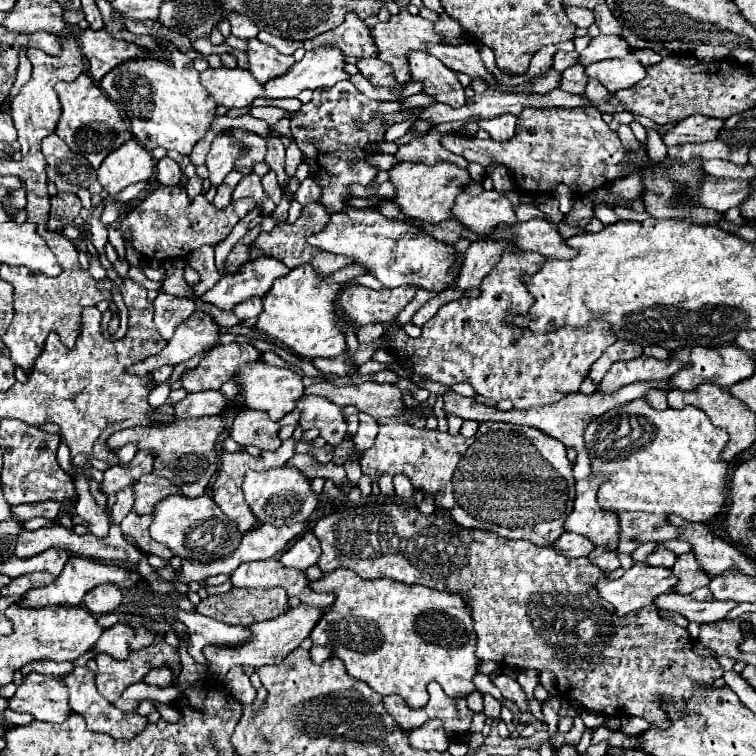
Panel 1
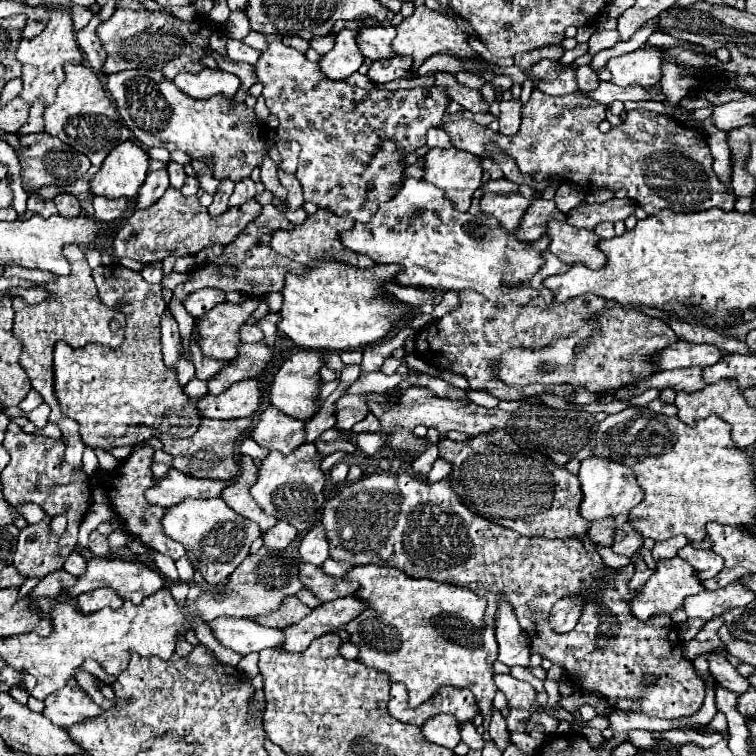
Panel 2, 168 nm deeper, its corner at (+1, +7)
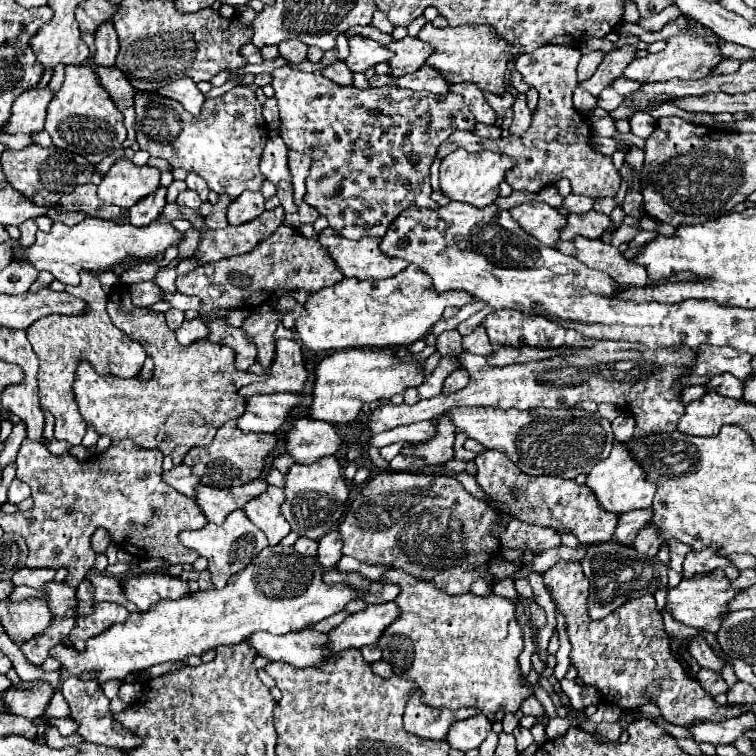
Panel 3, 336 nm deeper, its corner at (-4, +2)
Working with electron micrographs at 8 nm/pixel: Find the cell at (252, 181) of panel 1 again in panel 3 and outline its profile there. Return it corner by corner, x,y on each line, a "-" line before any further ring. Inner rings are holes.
244,192
242,196
238,196
230,208
228,208
228,222
232,226
238,226
242,222
254,220
258,214
264,212
264,196
262,192

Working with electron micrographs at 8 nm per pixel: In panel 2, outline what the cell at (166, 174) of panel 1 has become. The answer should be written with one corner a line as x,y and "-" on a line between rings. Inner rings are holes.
165,169
159,171
151,171
143,183
143,187
139,189
137,195
137,209
149,209
153,201
157,201
169,187
169,175

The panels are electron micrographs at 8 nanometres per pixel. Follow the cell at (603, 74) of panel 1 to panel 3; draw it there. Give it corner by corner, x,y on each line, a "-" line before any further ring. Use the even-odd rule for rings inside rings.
696,26
696,32
680,32
678,36
668,38
668,44
662,52
632,60
626,66
622,76
636,82
668,82
672,78
686,78
686,80
704,78
722,60
722,54
718,52
716,42
718,40
712,32
706,32
702,26

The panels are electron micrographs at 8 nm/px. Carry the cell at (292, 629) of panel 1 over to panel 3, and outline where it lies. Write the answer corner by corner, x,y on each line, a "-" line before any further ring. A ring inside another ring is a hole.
394,602
372,604
360,612
350,614
340,626
328,632
330,650
340,652
344,648
362,648
374,644
382,630
398,616
398,606

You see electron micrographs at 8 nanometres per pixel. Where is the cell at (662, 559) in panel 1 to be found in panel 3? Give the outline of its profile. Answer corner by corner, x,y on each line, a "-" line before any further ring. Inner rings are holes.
674,540
674,542
668,542
668,548
670,548
670,568
676,570
676,572
682,572
682,562
684,562
684,556
690,552
690,546

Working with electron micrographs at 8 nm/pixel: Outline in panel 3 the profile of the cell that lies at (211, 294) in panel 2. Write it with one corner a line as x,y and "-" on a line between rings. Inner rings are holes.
164,292
164,300
168,300
172,304
172,308
178,308
182,312
186,310
200,310
202,306
202,300
200,298
194,298
194,296
186,296
186,294
170,294
170,292

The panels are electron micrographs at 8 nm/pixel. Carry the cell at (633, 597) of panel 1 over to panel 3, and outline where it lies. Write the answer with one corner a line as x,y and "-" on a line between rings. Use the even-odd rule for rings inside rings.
714,570
710,574
696,574
692,578
682,578
678,586
668,590
668,598
666,598
666,610
670,612
670,616
686,626
692,628
704,628
712,634
718,632
720,628
720,616
726,610
726,604
732,600
732,596
736,594
734,588
730,588
730,580
724,576
722,570

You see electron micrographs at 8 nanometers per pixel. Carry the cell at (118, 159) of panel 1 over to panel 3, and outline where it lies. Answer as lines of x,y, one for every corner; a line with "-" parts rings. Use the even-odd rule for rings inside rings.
118,158
98,186
98,198
124,210
146,198
160,186
160,170
154,166
136,166
128,158

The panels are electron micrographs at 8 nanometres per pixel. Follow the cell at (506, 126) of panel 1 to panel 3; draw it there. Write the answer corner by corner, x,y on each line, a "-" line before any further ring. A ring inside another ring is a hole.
518,94
514,100
514,116
512,116
512,126
510,126
510,134
514,136
522,136
528,128
530,128
530,120
532,120
532,112
526,104
526,96

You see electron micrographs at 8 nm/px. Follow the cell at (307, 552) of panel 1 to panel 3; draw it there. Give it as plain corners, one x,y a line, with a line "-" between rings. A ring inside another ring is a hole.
328,532
326,536
322,536
318,540
318,562
322,564
322,568
330,570
336,566
336,562
342,558
342,540
340,540
340,534
338,532

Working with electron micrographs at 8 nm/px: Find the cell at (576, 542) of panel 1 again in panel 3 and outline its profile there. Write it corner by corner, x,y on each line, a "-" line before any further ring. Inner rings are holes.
632,510
632,512
626,512
626,514
620,514
618,518
618,526
616,526
616,534
614,534
614,540
616,542
622,542
624,546
630,544
636,536
636,532
646,526
652,518
652,510

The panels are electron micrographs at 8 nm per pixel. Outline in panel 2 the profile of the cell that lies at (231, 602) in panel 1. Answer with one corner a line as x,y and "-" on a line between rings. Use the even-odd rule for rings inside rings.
289,597
285,601
285,605
281,605
281,609
269,617
265,617
265,621
259,621
265,627
275,627
275,629
285,629
289,625
299,623
303,617
307,617
311,613
311,609
307,605
303,605
297,597

